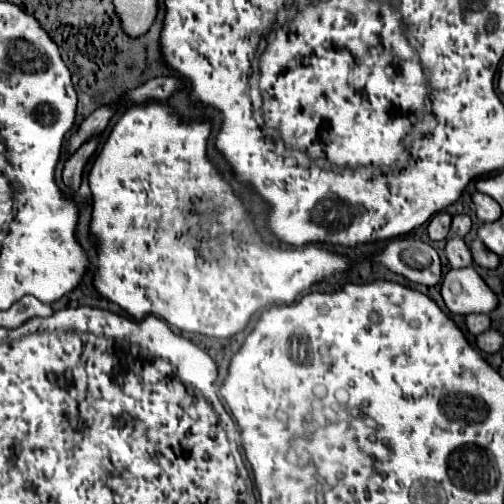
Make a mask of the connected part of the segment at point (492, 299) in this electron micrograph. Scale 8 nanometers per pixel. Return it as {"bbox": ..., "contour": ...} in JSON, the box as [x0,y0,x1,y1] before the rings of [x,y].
{"bbox":[440,266,498,314],"contour":[[[472,266],[450,270],[440,286],[442,300],[452,314],[490,314],[498,306],[496,294],[484,284]]]}

